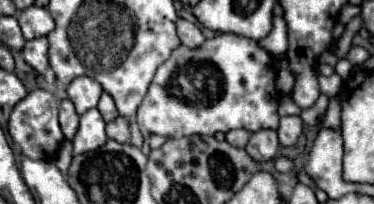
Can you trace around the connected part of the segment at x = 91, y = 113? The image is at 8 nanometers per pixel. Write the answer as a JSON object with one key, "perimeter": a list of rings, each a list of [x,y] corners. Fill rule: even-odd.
{"perimeter":[[[92,108],[88,110],[86,114],[80,116],[80,126],[78,126],[78,132],[72,140],[74,144],[74,154],[82,154],[82,152],[90,152],[90,150],[96,150],[100,146],[106,144],[106,132],[104,132],[104,120],[98,112],[98,108]]]}

